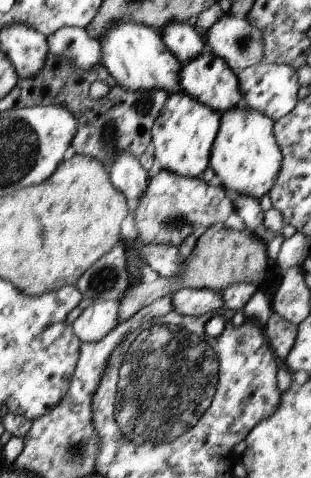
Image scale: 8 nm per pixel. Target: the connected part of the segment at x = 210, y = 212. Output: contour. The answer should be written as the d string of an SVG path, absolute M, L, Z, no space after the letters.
M166 169L148 177L148 187L138 201L139 204L134 211L134 227L138 231L135 239L137 248L140 245L160 245L160 243L179 247L198 230L200 221L204 221L202 225L212 227L224 223L234 211L234 205L222 187L212 187L211 183L206 183L201 177L183 177Z

